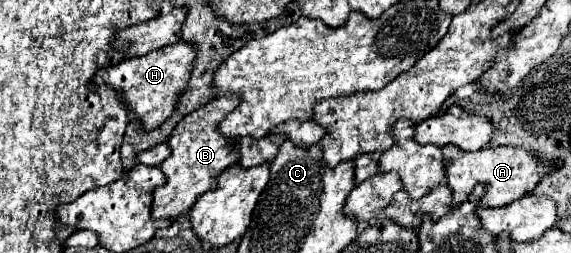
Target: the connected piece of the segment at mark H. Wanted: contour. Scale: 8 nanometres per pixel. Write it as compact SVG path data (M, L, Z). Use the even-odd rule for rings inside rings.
M180 40L172 46L164 46L156 52L148 52L144 56L132 56L122 60L120 64L102 68L96 74L96 84L108 82L112 84L120 96L126 108L138 116L146 130L152 130L166 122L176 108L176 102L180 102L180 94L188 88L188 74L192 72L192 60L196 58L196 50L192 44Z

